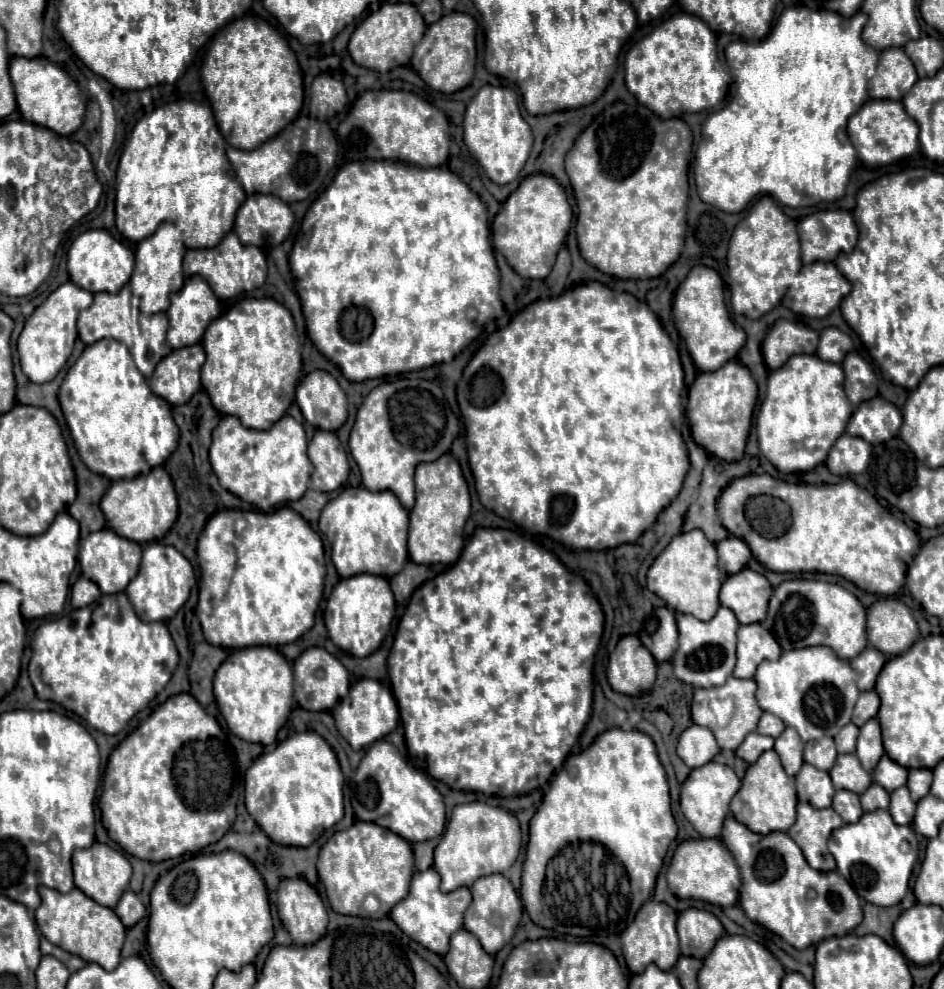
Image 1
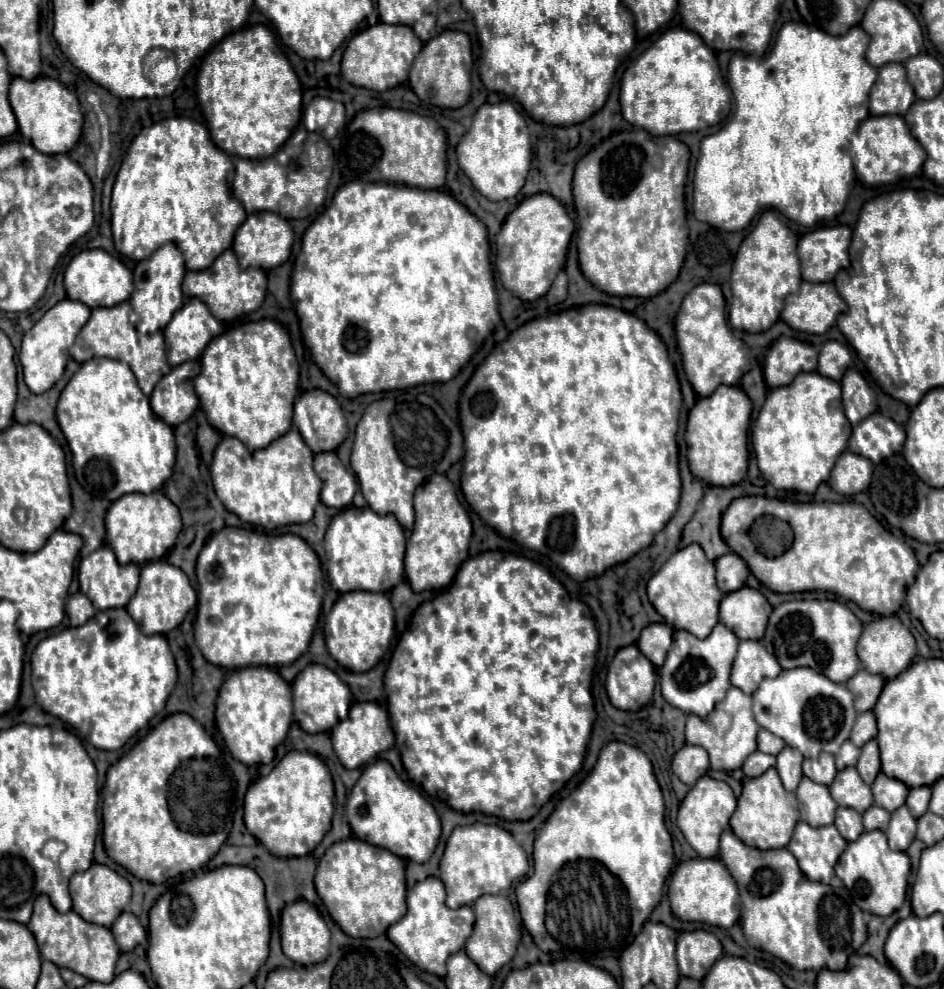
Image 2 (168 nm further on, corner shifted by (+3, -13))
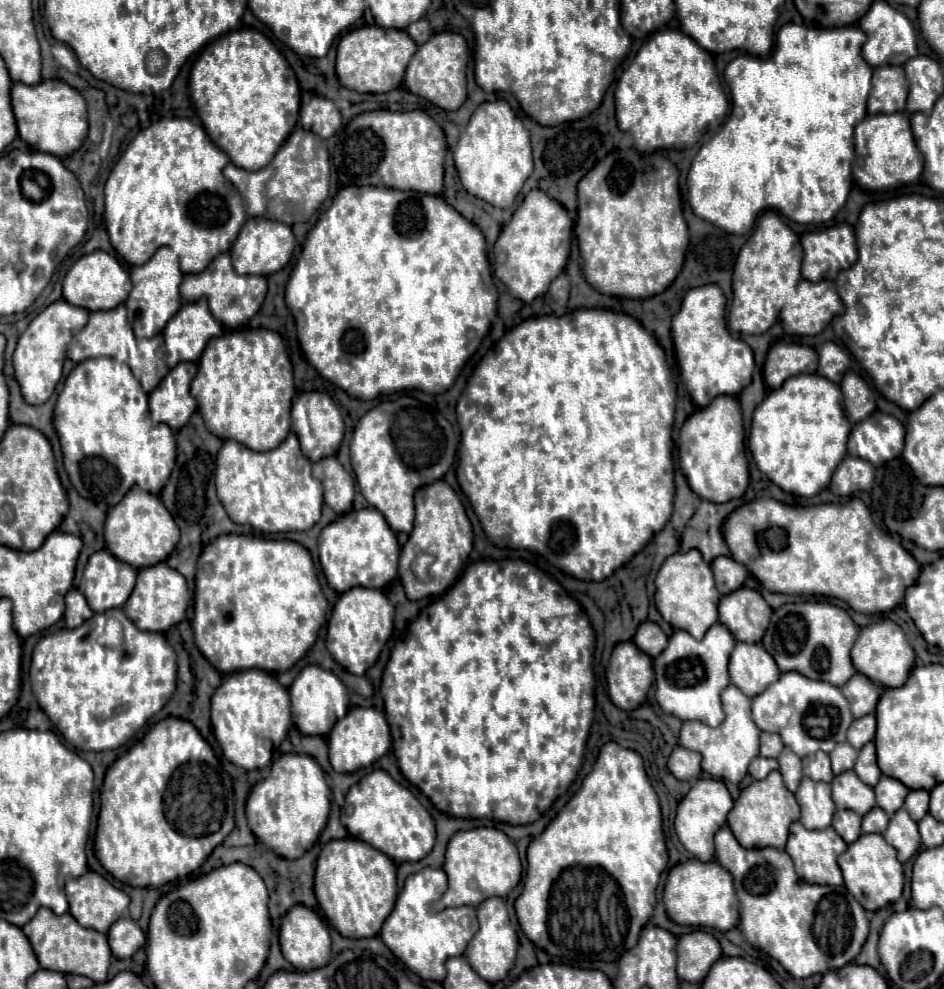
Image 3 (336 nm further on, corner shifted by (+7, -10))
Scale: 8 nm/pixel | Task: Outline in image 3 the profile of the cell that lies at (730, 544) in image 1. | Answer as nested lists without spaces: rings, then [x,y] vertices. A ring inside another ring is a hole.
[[[717,557],[711,563],[713,575],[715,575],[715,585],[721,595],[727,595],[739,587],[743,587],[745,577],[747,577],[747,567],[737,563],[731,557]]]

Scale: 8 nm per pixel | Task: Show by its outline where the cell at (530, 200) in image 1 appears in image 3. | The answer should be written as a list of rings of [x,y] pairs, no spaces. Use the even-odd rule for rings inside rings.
[[[533,189],[515,209],[511,221],[501,229],[495,243],[493,273],[505,283],[513,297],[531,303],[535,297],[545,295],[549,283],[563,271],[569,257],[571,229],[573,221],[567,209],[563,209],[563,205],[547,197],[543,191]]]

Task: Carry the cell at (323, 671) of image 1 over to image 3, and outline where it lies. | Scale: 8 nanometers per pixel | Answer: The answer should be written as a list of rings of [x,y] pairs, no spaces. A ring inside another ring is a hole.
[[[319,665],[303,667],[301,673],[295,677],[293,685],[289,687],[289,695],[291,695],[293,723],[303,735],[325,737],[335,725],[335,721],[339,721],[347,713],[347,705],[349,705],[345,685],[331,671],[325,671]]]

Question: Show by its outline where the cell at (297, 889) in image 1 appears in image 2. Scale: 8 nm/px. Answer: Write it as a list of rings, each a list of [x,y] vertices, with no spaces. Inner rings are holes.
[[[295,900],[283,908],[281,946],[289,960],[301,966],[319,964],[329,956],[329,942],[331,932],[313,904]]]

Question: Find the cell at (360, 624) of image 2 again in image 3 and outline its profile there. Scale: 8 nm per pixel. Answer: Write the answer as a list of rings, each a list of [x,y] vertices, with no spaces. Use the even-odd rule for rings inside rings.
[[[367,587],[349,589],[339,597],[331,611],[329,627],[327,627],[327,651],[333,655],[337,663],[341,663],[349,673],[363,675],[379,657],[383,645],[387,643],[393,631],[393,605],[385,597],[385,593]]]

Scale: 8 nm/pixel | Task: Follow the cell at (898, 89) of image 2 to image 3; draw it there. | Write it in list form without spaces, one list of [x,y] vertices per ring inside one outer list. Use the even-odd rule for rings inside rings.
[[[885,65],[873,69],[871,93],[867,99],[869,115],[875,113],[897,113],[905,109],[907,101],[907,79],[903,67],[899,65]]]

